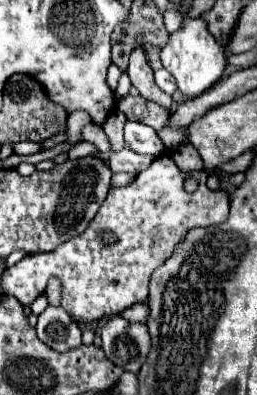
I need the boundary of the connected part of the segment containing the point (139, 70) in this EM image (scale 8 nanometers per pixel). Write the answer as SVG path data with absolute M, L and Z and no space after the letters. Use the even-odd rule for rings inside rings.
M136 49L132 55L130 55L130 65L126 69L132 85L140 91L140 95L144 95L146 101L152 101L152 103L158 103L162 105L164 109L170 109L172 105L172 97L166 95L164 91L160 91L152 79L152 69L144 57L144 51L142 49Z

